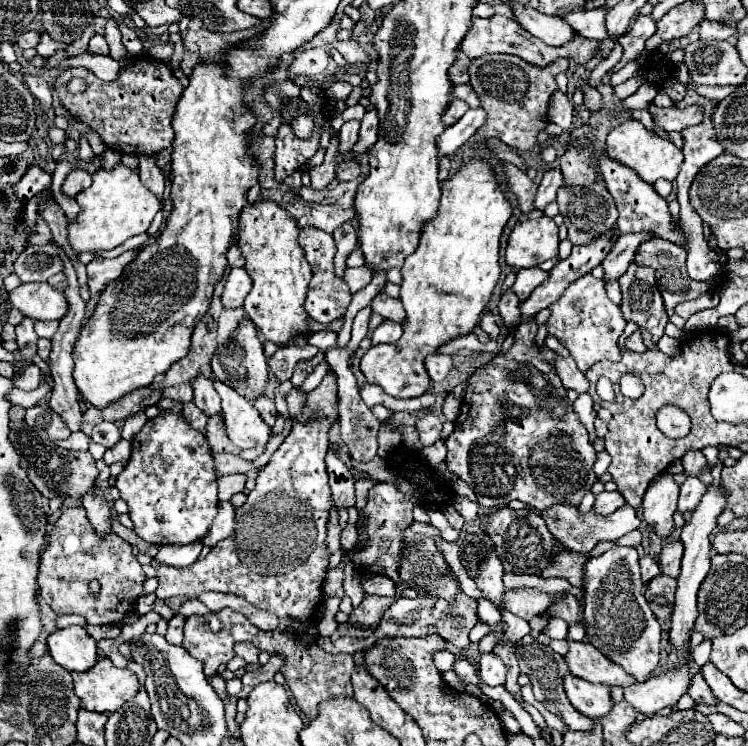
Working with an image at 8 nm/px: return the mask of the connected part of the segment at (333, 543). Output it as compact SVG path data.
M330 511L328 521L328 535L326 535L326 547L330 553L336 553L340 549L340 527L338 527L338 511Z

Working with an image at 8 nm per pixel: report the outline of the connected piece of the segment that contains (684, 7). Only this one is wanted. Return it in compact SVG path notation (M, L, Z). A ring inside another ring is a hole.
M684 1L684 3L676 5L660 19L660 23L656 23L656 27L658 27L656 33L646 41L648 51L658 49L664 41L674 41L674 39L686 37L702 21L704 21L704 9L700 7L700 3Z

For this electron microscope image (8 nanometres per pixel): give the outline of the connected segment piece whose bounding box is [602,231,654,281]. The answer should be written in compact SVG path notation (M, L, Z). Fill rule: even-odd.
M626 233L620 235L616 245L612 247L612 251L606 255L606 259L602 261L604 267L604 281L614 281L620 279L620 275L628 269L628 265L634 261L634 255L638 251L638 247L652 239L652 233Z

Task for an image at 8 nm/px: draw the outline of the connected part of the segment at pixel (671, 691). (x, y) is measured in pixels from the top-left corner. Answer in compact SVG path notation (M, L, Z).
M686 661L674 671L662 673L658 677L648 679L648 683L632 683L624 689L624 699L636 707L642 715L656 715L664 707L674 707L678 699L686 693L690 683L690 673L686 669Z

